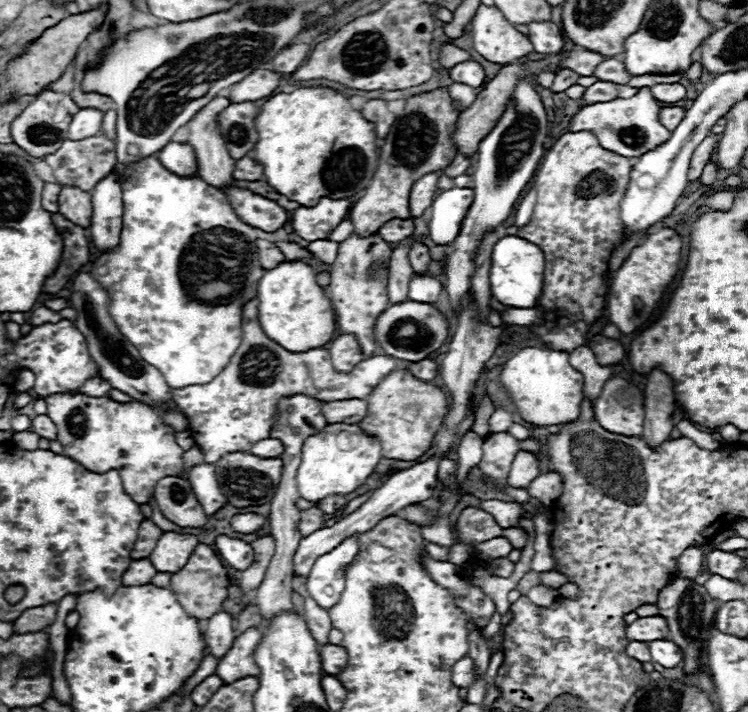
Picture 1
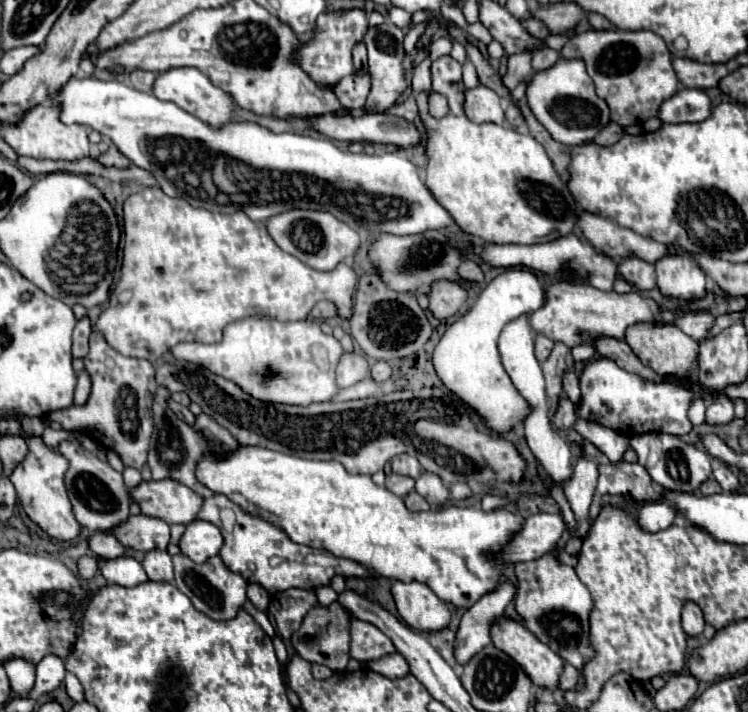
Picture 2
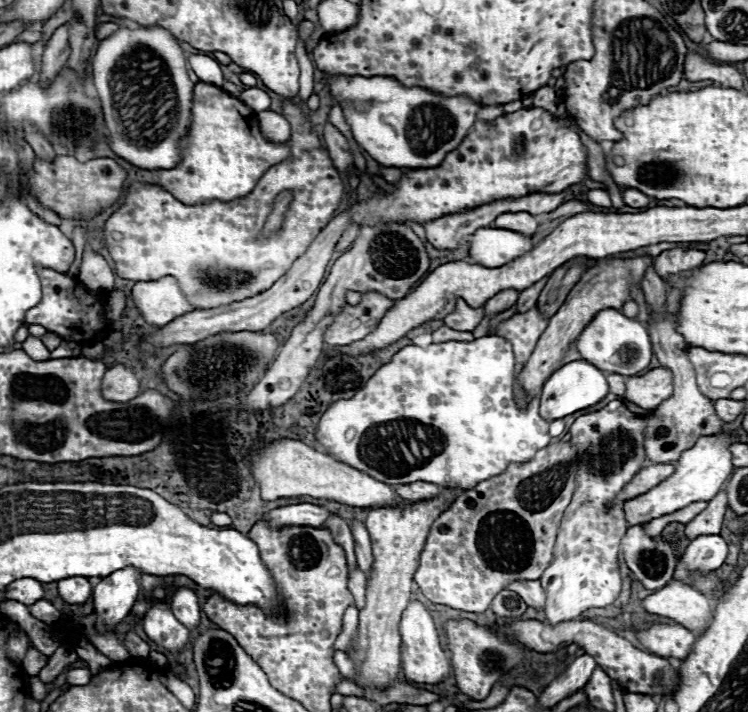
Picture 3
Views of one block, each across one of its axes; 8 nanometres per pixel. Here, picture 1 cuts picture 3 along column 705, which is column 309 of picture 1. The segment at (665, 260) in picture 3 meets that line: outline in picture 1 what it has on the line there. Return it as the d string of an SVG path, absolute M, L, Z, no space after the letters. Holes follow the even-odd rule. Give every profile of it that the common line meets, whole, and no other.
M276 242L276 246L282 250L284 258L288 262L294 262L294 260L304 260L304 258L314 258L312 252L304 250L302 246L298 246L296 242Z

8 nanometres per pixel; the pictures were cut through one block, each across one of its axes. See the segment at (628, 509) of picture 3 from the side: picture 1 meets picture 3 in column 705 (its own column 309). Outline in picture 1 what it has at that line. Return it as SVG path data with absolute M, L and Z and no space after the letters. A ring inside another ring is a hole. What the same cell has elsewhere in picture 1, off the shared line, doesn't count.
M328 424L320 434L304 440L302 464L296 474L298 494L310 502L318 502L332 494L350 494L366 482L380 458L380 444L366 436L358 424Z

